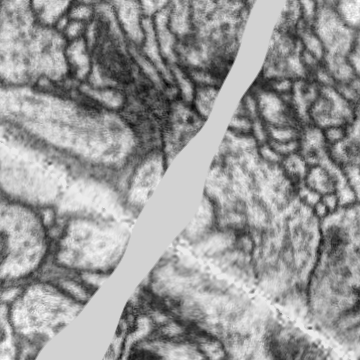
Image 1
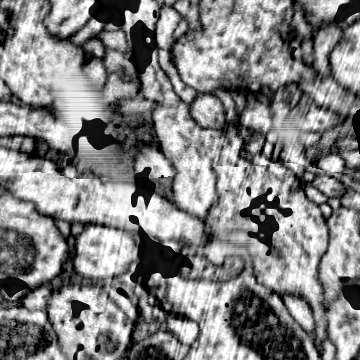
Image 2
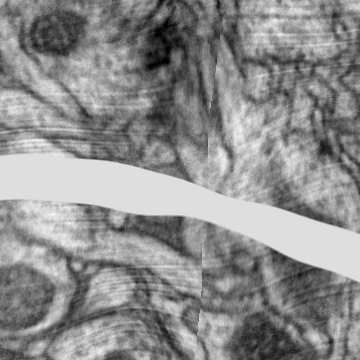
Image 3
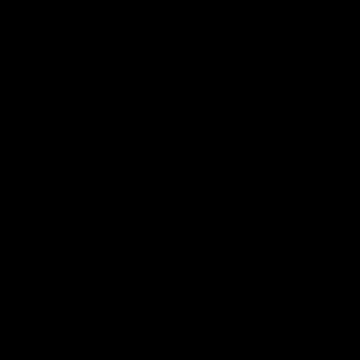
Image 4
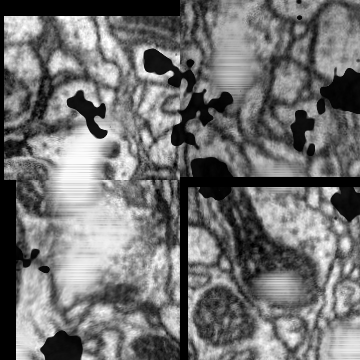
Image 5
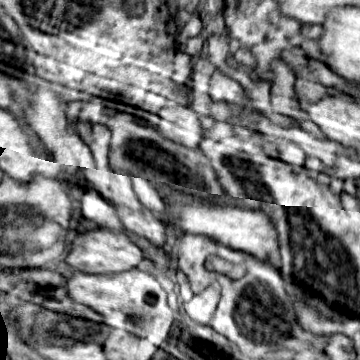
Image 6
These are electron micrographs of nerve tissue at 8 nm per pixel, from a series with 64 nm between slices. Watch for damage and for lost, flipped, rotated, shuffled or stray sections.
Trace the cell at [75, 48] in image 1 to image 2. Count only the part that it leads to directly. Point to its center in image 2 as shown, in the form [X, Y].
[94, 70]

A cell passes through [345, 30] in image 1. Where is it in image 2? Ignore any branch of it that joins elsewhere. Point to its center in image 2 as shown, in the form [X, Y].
[327, 39]

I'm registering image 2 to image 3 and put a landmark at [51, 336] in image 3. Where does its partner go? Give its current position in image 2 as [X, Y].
[44, 288]

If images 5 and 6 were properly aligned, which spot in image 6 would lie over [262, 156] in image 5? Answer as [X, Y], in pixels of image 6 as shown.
[292, 146]

